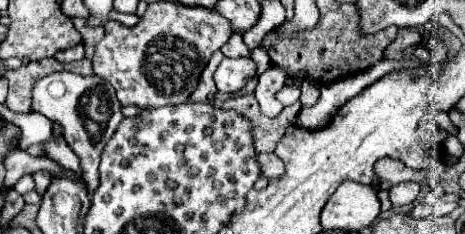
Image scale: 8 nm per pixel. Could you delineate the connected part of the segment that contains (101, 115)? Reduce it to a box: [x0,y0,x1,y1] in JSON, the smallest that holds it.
[33,72,123,194]

